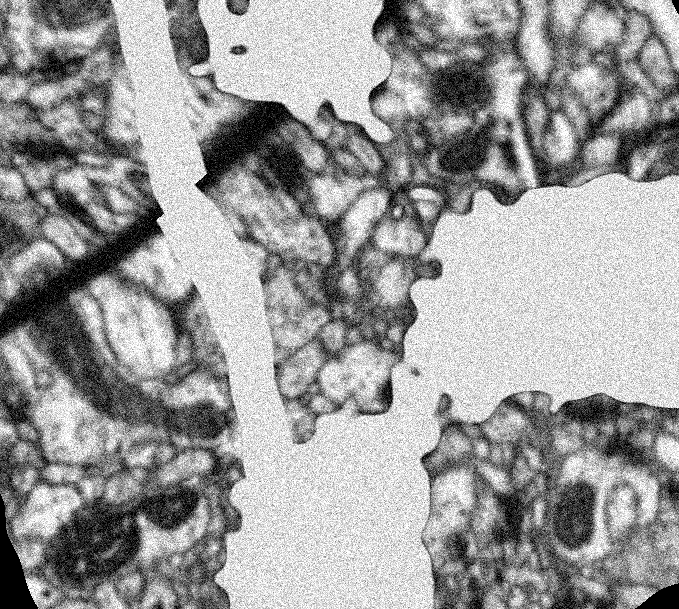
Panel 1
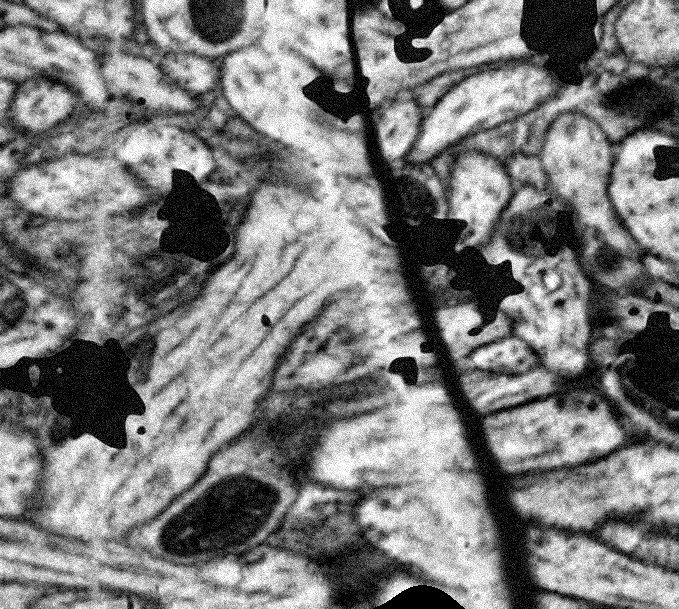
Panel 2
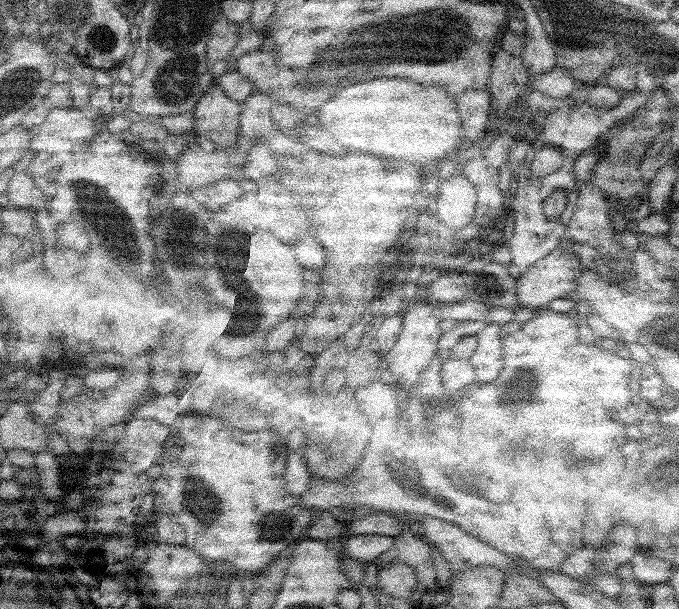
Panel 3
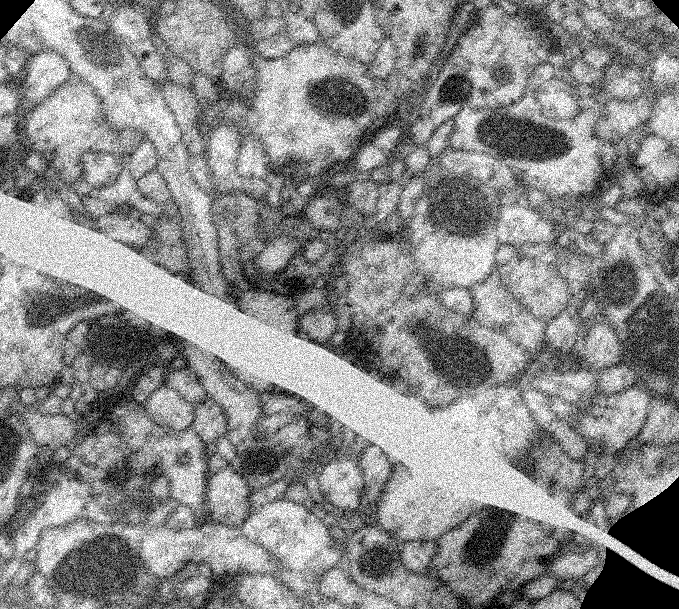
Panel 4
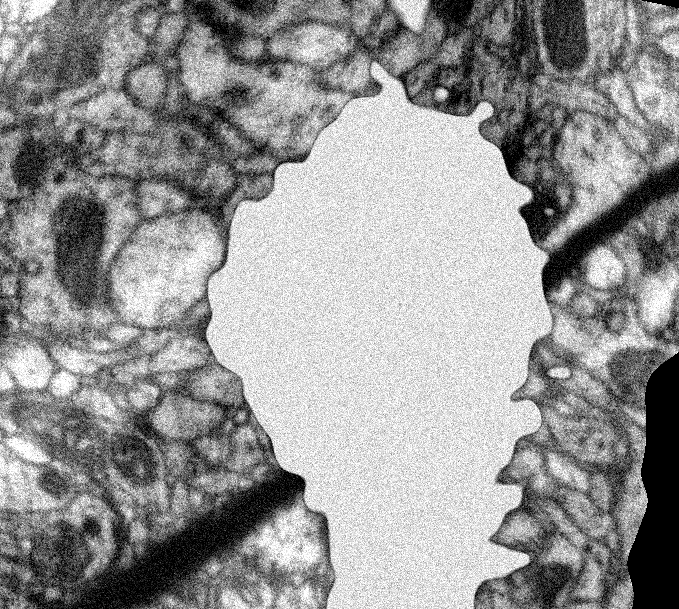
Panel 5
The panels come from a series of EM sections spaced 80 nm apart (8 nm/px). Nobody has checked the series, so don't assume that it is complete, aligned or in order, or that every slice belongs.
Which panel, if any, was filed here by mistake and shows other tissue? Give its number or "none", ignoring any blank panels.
2

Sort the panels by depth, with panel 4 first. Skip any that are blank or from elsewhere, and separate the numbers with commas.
4, 5, 3, 1

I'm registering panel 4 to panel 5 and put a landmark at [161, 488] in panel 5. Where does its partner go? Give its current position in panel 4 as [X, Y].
[613, 249]

